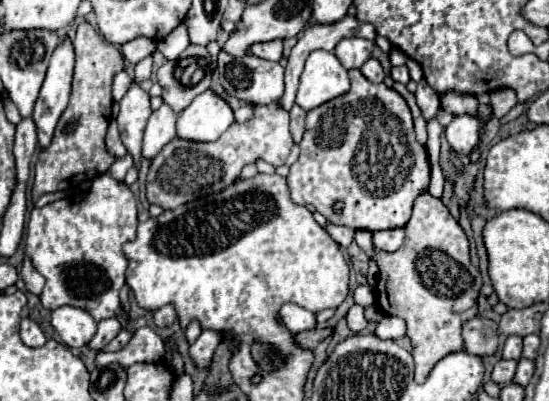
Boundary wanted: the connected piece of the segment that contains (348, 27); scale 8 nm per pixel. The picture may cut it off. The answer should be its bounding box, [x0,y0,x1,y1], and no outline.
[282,16,376,110]

